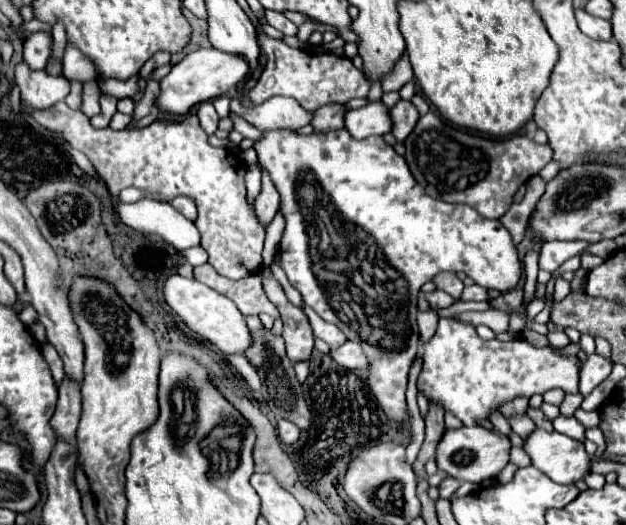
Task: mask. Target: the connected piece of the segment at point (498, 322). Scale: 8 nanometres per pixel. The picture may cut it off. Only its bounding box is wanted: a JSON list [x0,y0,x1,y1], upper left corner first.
[453,310,509,332]

